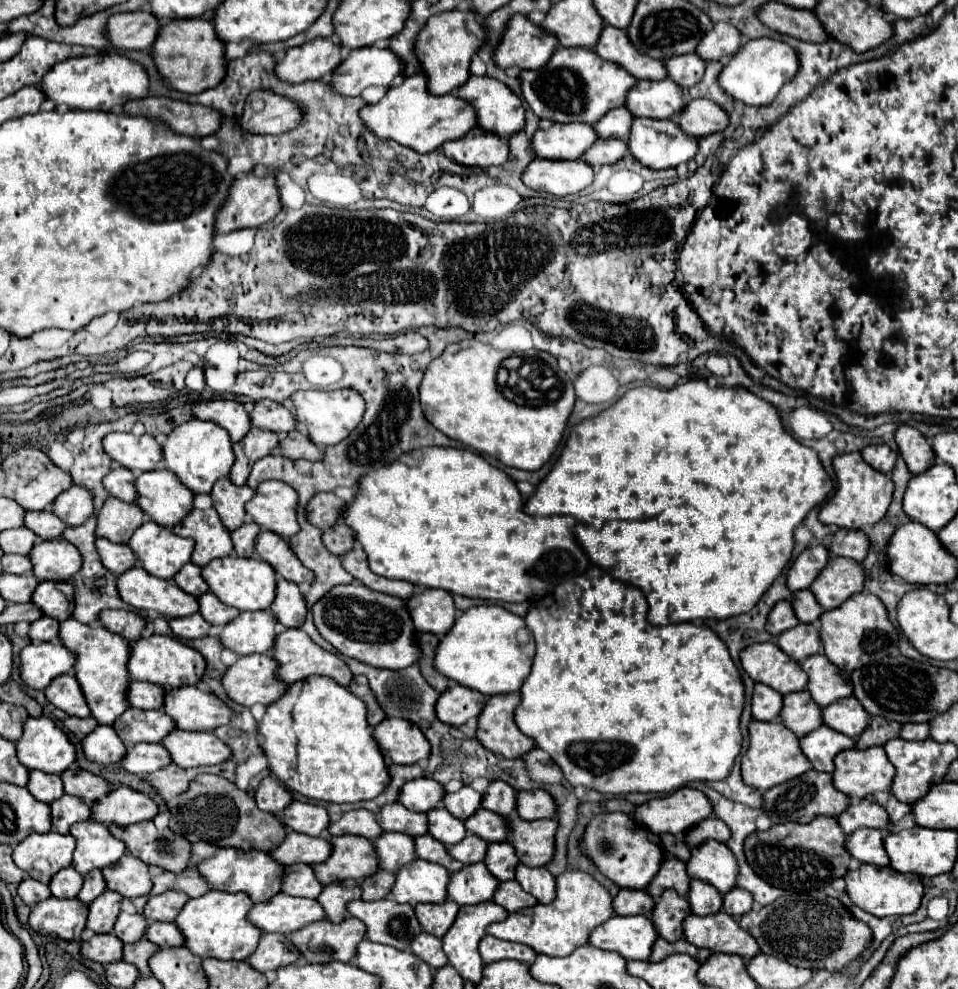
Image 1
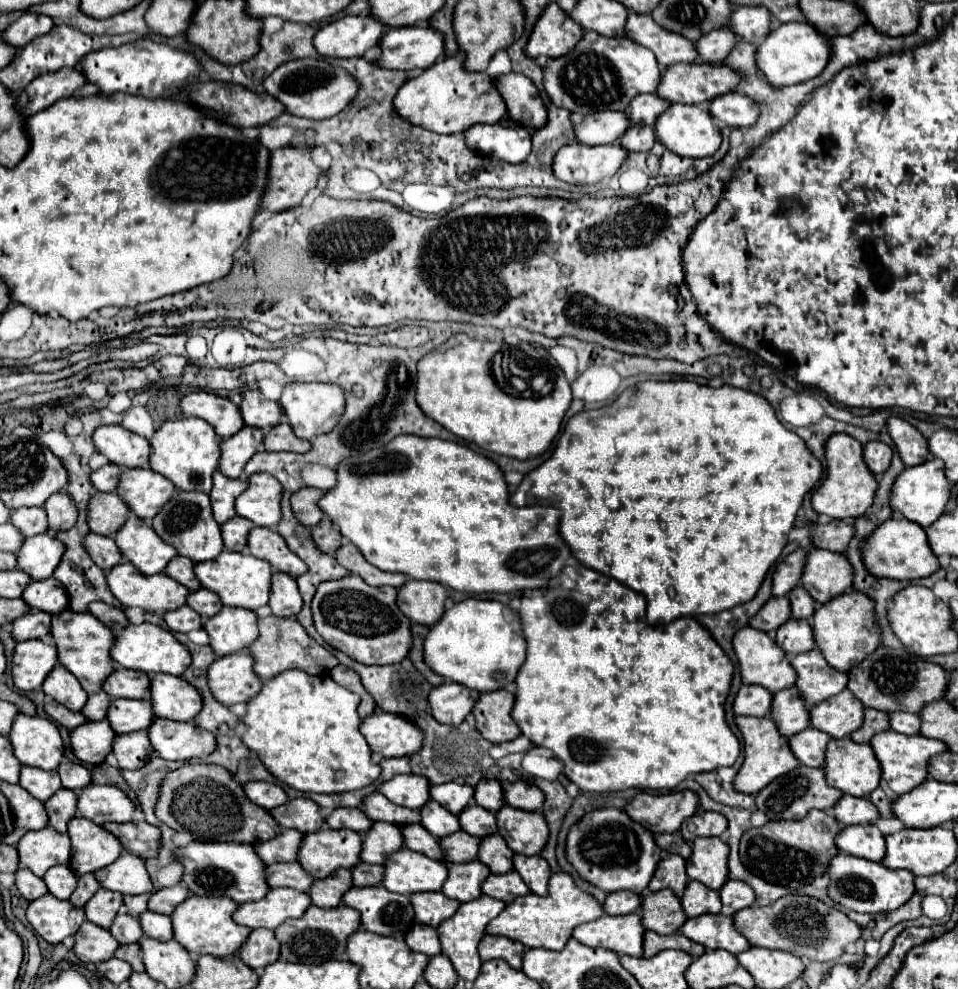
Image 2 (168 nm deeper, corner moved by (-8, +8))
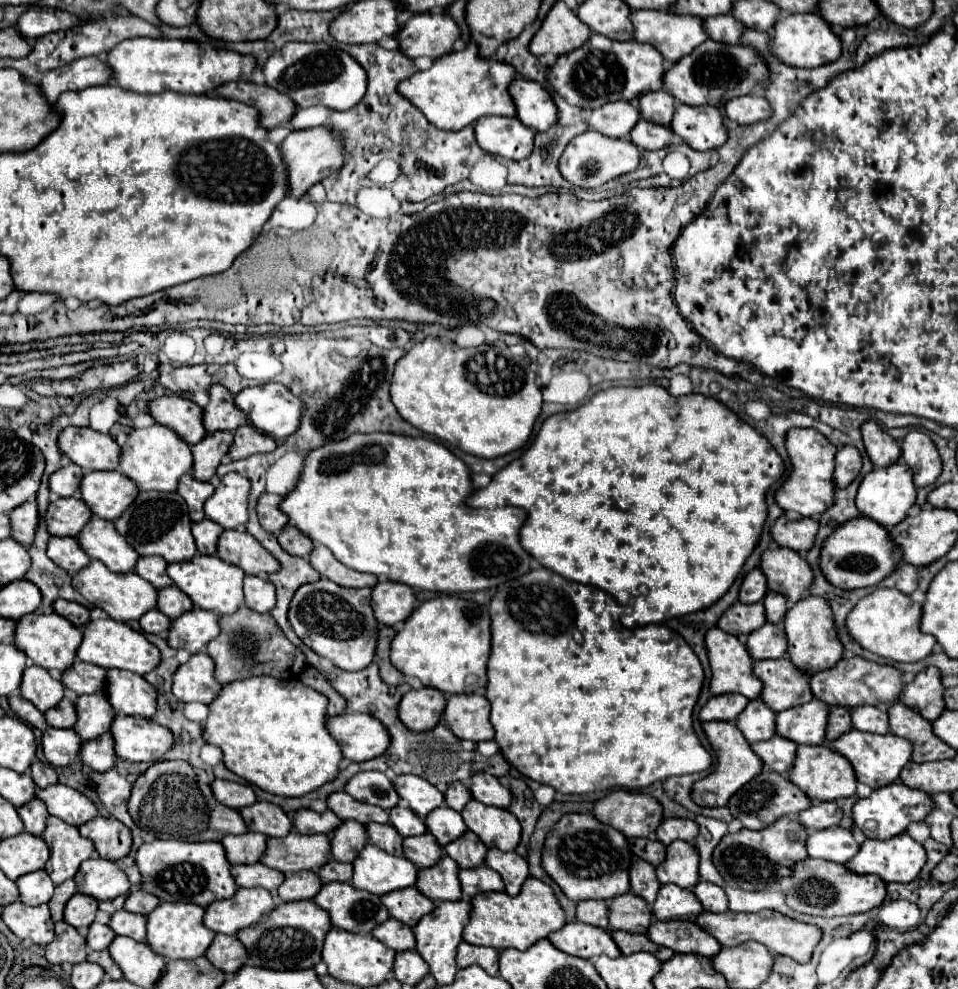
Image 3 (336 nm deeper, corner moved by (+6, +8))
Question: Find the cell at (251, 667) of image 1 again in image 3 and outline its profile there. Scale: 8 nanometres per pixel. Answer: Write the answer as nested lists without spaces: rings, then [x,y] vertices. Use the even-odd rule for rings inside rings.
[[[195,653],[185,665],[179,665],[173,677],[173,695],[179,701],[199,701],[209,705],[223,685],[215,679],[215,663],[207,653]]]

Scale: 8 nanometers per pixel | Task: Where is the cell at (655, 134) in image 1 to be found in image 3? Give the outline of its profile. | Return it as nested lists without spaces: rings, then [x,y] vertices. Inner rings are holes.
[[[675,103],[675,113],[669,129],[693,151],[713,151],[727,139],[725,119],[717,107],[689,107]]]

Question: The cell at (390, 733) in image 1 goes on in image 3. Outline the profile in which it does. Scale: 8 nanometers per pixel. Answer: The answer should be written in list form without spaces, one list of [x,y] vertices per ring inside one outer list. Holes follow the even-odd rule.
[[[345,711],[339,717],[329,717],[327,719],[327,729],[337,739],[339,747],[343,749],[345,759],[351,759],[351,761],[375,759],[375,757],[383,755],[389,747],[389,731],[385,731],[385,727],[381,727],[381,723],[377,723],[377,719],[369,717],[369,715]]]

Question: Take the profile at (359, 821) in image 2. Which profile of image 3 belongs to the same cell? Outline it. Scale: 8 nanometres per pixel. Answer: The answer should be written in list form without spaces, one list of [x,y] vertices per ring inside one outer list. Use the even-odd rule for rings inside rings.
[[[299,809],[293,815],[293,825],[301,833],[331,833],[341,825],[341,819],[333,811],[317,813],[313,809]]]

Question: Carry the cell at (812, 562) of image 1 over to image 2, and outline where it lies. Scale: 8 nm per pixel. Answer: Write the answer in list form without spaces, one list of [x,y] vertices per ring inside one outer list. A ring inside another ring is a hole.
[[[797,549],[795,553],[787,555],[783,561],[777,563],[775,573],[773,573],[773,585],[771,585],[773,597],[787,595],[799,583],[805,555],[807,555],[807,549]]]

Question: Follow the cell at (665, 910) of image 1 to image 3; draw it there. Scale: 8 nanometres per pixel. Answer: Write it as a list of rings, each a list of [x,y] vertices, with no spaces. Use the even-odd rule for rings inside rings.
[[[633,893],[609,901],[609,927],[629,933],[645,933],[653,921],[653,911],[645,899]]]

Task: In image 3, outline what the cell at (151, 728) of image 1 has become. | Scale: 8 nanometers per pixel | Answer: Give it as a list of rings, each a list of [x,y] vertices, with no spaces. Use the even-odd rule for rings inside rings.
[[[81,695],[77,701],[77,723],[75,731],[83,741],[95,739],[109,731],[115,719],[115,709],[105,695]]]

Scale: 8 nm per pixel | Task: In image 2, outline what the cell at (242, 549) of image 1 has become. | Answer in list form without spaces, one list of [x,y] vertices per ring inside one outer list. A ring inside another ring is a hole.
[[[231,517],[227,523],[221,525],[221,537],[223,537],[223,545],[229,551],[237,551],[237,553],[247,553],[247,531],[253,527],[253,523],[249,523],[247,519],[241,517]]]

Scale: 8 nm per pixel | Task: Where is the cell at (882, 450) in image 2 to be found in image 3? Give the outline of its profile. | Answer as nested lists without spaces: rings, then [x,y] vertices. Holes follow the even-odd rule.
[[[843,445],[839,447],[835,455],[835,483],[837,487],[847,487],[861,471],[863,467],[863,457],[853,445]]]

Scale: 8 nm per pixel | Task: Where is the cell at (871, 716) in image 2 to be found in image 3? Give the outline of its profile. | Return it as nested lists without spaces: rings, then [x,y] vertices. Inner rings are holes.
[[[831,707],[829,709],[829,725],[827,725],[827,741],[839,739],[845,731],[853,729],[851,711],[845,707]]]

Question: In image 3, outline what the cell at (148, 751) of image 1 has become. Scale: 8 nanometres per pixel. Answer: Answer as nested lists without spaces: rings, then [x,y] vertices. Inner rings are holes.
[[[103,733],[97,739],[85,741],[83,747],[81,747],[81,755],[79,757],[93,771],[99,771],[99,773],[109,771],[115,765],[115,761],[117,761],[115,745],[113,745],[113,735],[111,733]]]

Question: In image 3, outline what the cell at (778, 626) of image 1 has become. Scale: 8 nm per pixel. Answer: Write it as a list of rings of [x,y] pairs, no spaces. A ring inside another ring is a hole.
[[[735,603],[725,611],[725,615],[719,619],[719,627],[731,635],[737,635],[739,639],[745,639],[749,633],[757,631],[765,623],[765,607],[763,603]]]

